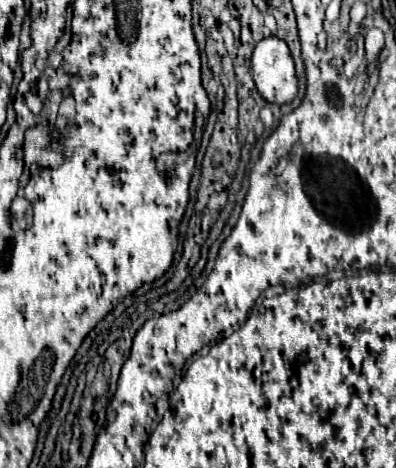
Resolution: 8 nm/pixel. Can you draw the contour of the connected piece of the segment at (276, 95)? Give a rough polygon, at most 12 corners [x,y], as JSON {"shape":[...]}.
{"shape":[[282,39],[252,55],[256,89],[268,103],[298,93],[294,61]]}

